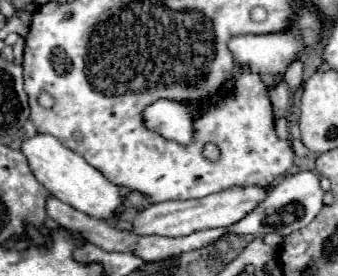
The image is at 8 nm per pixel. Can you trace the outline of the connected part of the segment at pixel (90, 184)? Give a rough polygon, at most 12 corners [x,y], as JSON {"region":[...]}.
{"region":[[55,136],[25,138],[31,172],[61,202],[103,220],[119,188]]}

